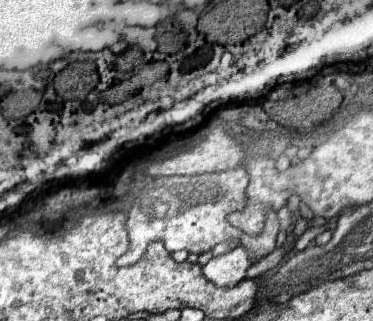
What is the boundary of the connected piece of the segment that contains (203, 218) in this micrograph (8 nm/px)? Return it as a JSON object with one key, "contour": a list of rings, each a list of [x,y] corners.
{"contour":[[[236,167],[232,171],[224,171],[224,173],[212,173],[212,175],[192,175],[188,179],[184,177],[162,177],[152,181],[134,201],[134,205],[128,211],[128,219],[126,219],[126,227],[128,227],[128,235],[130,235],[130,249],[126,255],[120,257],[120,265],[132,265],[136,263],[144,251],[148,249],[150,243],[154,241],[162,241],[166,245],[166,249],[170,253],[178,251],[178,249],[186,249],[188,253],[204,253],[210,251],[214,245],[224,243],[224,241],[238,241],[250,255],[252,263],[258,263],[262,257],[266,257],[268,253],[272,253],[276,249],[276,237],[278,237],[278,217],[274,211],[266,211],[266,221],[264,221],[264,231],[256,237],[252,235],[244,235],[240,229],[232,227],[228,223],[228,215],[232,211],[242,211],[244,203],[246,203],[246,185],[248,185],[248,173],[244,167]]]}

